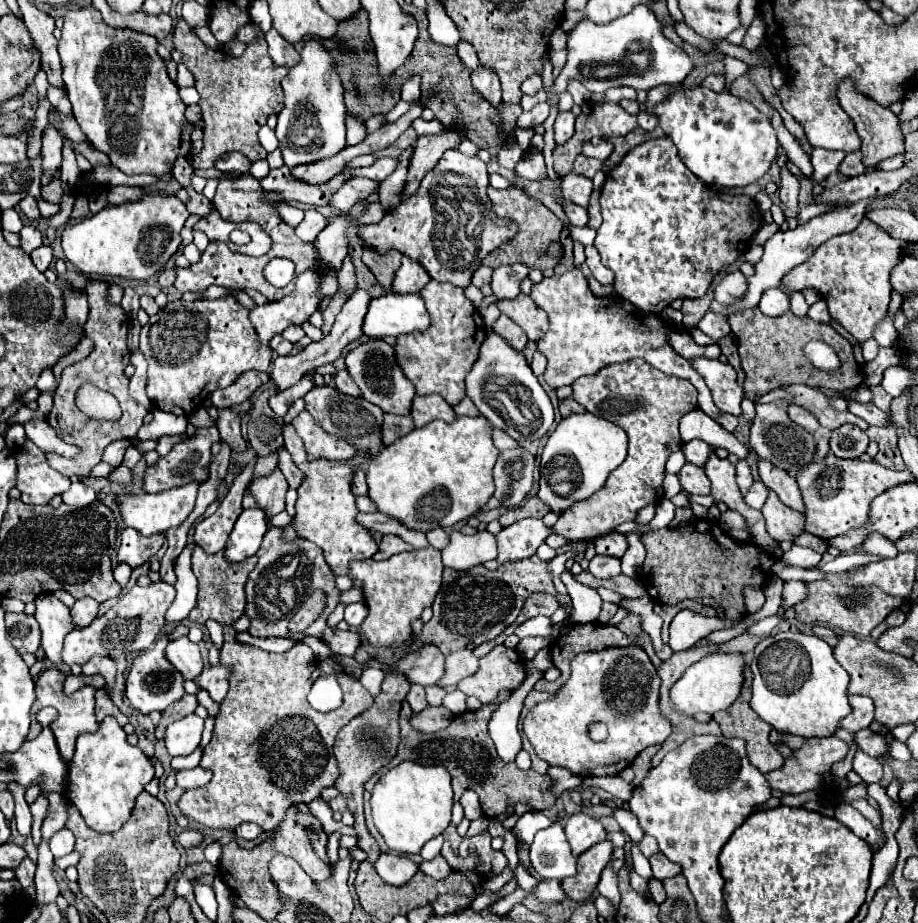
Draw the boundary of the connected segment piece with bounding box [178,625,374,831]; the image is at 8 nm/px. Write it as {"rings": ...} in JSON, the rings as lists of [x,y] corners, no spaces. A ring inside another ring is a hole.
{"rings":[[[226,625],[224,627],[224,647],[220,651],[220,665],[228,667],[230,673],[230,689],[226,699],[220,703],[220,713],[214,723],[214,737],[206,745],[200,767],[212,769],[214,777],[210,783],[198,789],[188,789],[178,807],[180,811],[194,821],[210,827],[238,827],[240,823],[256,823],[264,831],[270,831],[280,825],[288,807],[296,803],[310,803],[320,795],[324,787],[334,785],[338,777],[338,765],[332,755],[336,733],[356,715],[364,713],[372,703],[372,695],[362,687],[362,683],[346,673],[338,675],[338,683],[344,693],[344,703],[328,713],[320,713],[312,709],[306,701],[306,695],[312,687],[312,669],[314,669],[314,653],[306,643],[296,643],[286,653],[268,653],[258,647],[240,645],[234,641],[236,631]]]}

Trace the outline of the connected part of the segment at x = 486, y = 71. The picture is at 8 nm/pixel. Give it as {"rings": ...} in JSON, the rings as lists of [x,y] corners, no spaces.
{"rings":[[[480,65],[478,69],[474,69],[472,71],[472,83],[494,107],[500,105],[500,101],[502,101],[502,97],[500,97],[502,95],[500,93],[500,81],[498,81],[496,71],[492,71],[492,67]]]}

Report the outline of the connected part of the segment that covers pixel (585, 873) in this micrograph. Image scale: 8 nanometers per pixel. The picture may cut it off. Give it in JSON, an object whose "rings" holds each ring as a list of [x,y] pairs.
{"rings":[[[602,841],[602,843],[594,845],[592,849],[588,849],[586,853],[578,855],[578,859],[576,859],[578,873],[574,877],[560,881],[568,899],[582,903],[592,897],[592,893],[596,891],[596,885],[600,881],[602,869],[612,859],[612,849],[614,849],[614,845],[610,841]]]}

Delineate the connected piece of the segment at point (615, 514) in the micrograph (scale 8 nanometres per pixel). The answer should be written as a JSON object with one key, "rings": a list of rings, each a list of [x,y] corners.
{"rings":[[[644,359],[608,365],[590,377],[576,379],[572,389],[572,397],[584,405],[586,411],[616,423],[626,435],[632,435],[632,447],[628,449],[626,461],[610,473],[606,485],[596,491],[596,495],[574,503],[558,517],[556,533],[570,541],[580,541],[608,533],[624,521],[634,521],[638,509],[656,505],[664,499],[664,465],[668,455],[682,447],[678,421],[682,415],[696,409],[696,389],[686,379],[652,369]]]}

